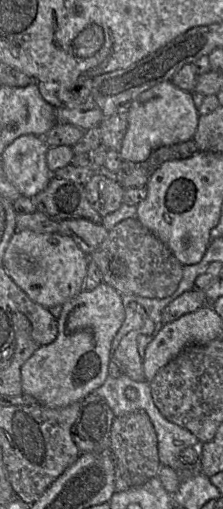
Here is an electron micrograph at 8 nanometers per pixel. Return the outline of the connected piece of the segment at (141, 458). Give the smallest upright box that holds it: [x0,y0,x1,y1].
[111,411,162,492]

